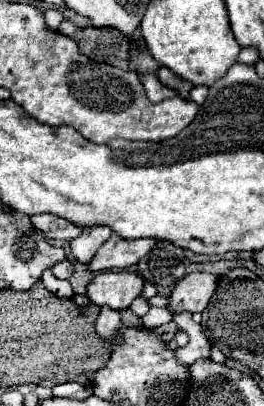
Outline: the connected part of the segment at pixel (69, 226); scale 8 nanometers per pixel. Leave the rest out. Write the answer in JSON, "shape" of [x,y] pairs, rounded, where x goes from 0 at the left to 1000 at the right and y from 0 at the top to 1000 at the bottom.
{"shape":[[[167,525],[167,530],[121,530],[114,534],[129,559],[167,569],[174,584],[189,589],[235,589],[235,594],[265,594],[280,584],[295,584],[311,574],[311,559],[235,539],[235,534],[212,534],[212,530],[189,530],[189,525]]]}

